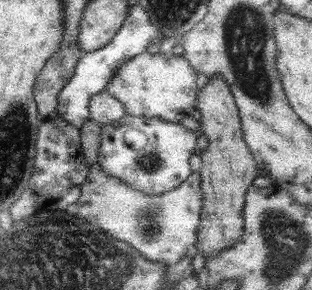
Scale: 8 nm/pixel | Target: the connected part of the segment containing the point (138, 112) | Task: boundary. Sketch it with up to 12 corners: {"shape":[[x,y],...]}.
{"shape":[[184,55],[135,57],[106,91],[128,115],[191,117],[197,72]]}

